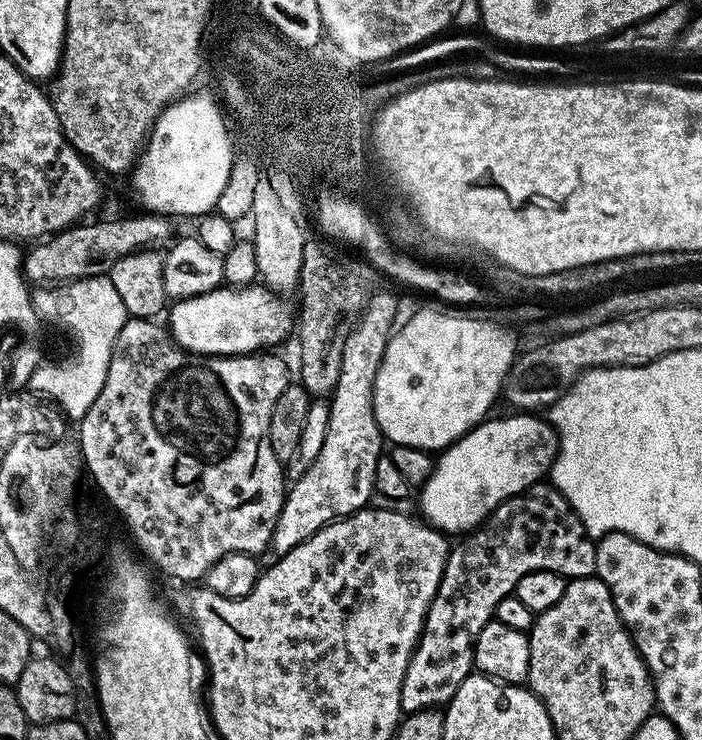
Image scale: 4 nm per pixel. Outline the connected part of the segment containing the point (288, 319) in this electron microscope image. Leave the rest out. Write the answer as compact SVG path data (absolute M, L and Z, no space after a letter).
M221 286L200 294L194 298L175 301L167 313L166 327L172 333L172 339L185 352L193 356L247 356L268 350L271 344L280 344L288 336L288 331L293 331L294 316L288 313L288 308L283 304L281 297L270 288L263 286Z

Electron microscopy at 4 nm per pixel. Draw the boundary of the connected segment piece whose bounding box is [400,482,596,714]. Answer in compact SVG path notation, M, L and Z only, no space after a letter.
M548 482L533 484L526 491L519 492L499 504L479 528L461 540L464 541L457 548L455 545L448 553L448 562L444 567L438 594L434 596L434 602L426 614L424 632L420 635L416 651L406 666L406 674L402 680L401 713L440 708L451 702L458 686L462 686L467 676L473 675L472 659L476 639L478 634L482 634L482 626L494 619L498 602L513 595L518 582L522 582L526 574L546 570L558 572L565 578L596 575L596 544L593 537L589 536L570 502L566 502L558 489Z

